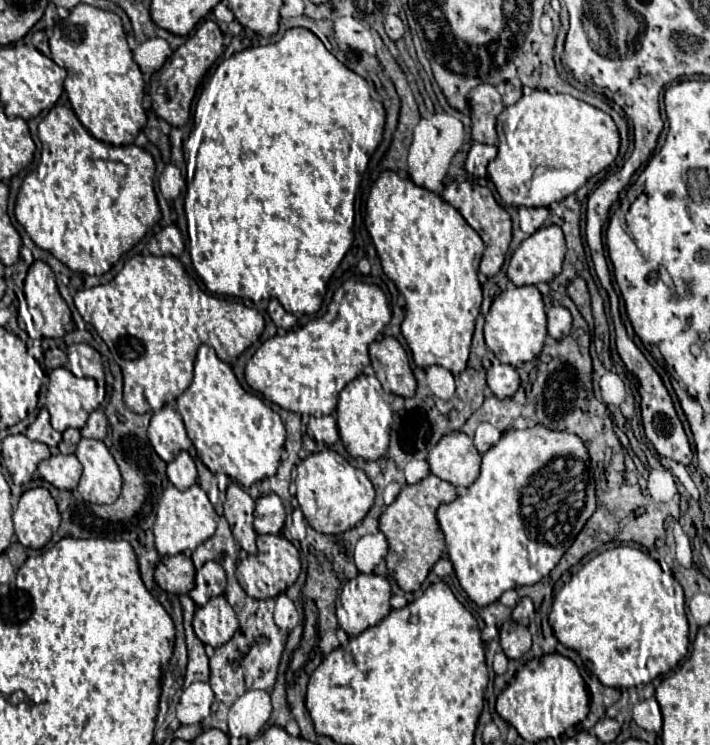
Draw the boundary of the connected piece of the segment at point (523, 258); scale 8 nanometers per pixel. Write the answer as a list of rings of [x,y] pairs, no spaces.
[[[556,225],[540,227],[514,251],[508,265],[508,279],[518,287],[540,281],[548,283],[560,273],[564,253],[562,229]]]

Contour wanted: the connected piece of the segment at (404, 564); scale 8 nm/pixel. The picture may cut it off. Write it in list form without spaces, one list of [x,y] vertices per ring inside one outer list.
[[[428,475],[420,483],[406,485],[400,491],[398,499],[382,513],[380,531],[386,535],[390,545],[386,555],[386,567],[402,591],[408,593],[418,591],[424,579],[428,577],[432,565],[442,557],[446,543],[444,543],[444,533],[436,519],[436,511],[442,503],[452,503],[454,499],[456,499],[456,491],[450,483],[438,479],[436,475]]]

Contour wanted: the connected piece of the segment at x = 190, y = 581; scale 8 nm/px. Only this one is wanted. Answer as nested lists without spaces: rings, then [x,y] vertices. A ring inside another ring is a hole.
[[[186,555],[162,557],[154,571],[154,581],[168,593],[188,593],[194,587],[194,565]]]

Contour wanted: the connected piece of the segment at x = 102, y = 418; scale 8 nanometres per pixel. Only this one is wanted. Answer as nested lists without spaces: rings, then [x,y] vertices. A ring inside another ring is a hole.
[[[92,411],[86,425],[80,429],[82,437],[86,439],[104,439],[108,431],[108,419],[102,411]]]

